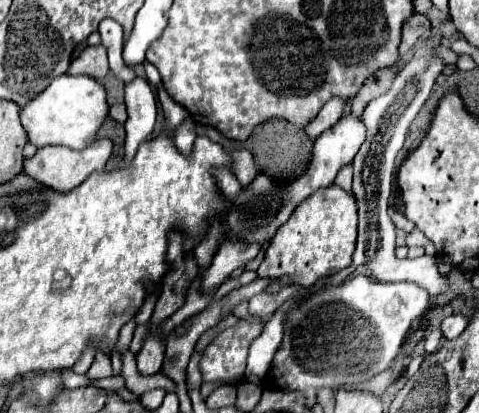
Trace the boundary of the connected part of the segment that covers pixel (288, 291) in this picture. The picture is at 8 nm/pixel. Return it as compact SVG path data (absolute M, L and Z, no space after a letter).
M288 286L284 290L280 290L278 294L268 294L268 292L260 292L250 300L250 314L260 316L264 320L268 320L290 296L294 294L304 294L308 290L300 288L300 286Z

